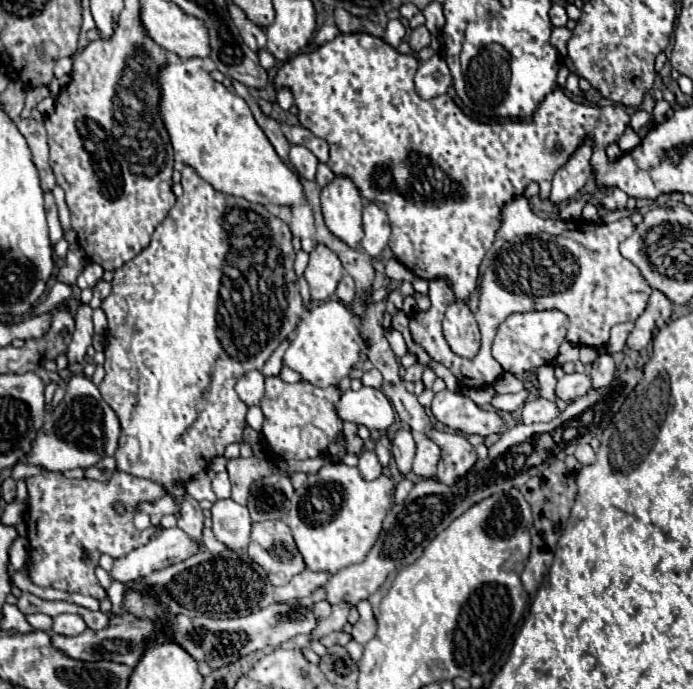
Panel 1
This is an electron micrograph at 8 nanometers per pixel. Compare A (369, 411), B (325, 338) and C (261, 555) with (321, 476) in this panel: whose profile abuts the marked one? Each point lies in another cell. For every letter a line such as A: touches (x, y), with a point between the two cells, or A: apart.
A: apart
B: apart
C: touches (295, 544)

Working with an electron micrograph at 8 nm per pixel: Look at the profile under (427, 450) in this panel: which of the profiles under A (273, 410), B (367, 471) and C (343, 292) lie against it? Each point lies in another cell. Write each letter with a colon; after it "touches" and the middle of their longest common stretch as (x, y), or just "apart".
A: apart
B: apart
C: apart

